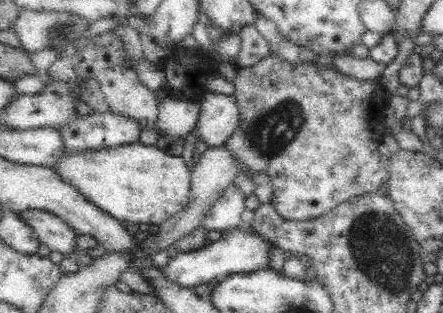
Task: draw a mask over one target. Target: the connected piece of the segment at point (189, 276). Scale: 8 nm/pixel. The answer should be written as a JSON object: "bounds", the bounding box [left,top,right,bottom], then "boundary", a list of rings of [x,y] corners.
{"bounds":[161,226,274,287],"boundary":[[[250,226],[248,229],[243,227],[225,229],[217,241],[210,241],[205,246],[195,250],[178,252],[175,257],[169,259],[161,271],[167,275],[167,279],[179,283],[181,286],[194,287],[215,280],[215,278],[226,278],[227,274],[247,274],[255,272],[255,270],[270,268],[269,258],[271,258],[271,248],[274,244],[261,237]]]}

